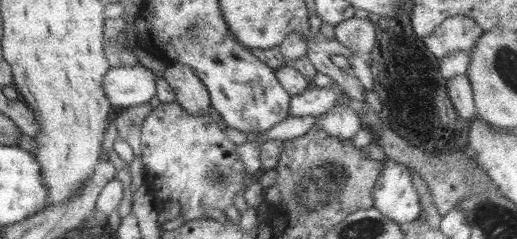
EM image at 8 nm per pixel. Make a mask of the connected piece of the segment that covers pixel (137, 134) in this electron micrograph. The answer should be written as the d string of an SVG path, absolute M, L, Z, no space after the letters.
M150 103L124 108L124 111L114 119L117 133L133 150L136 158L142 157L141 127L144 119L150 115L153 107Z

